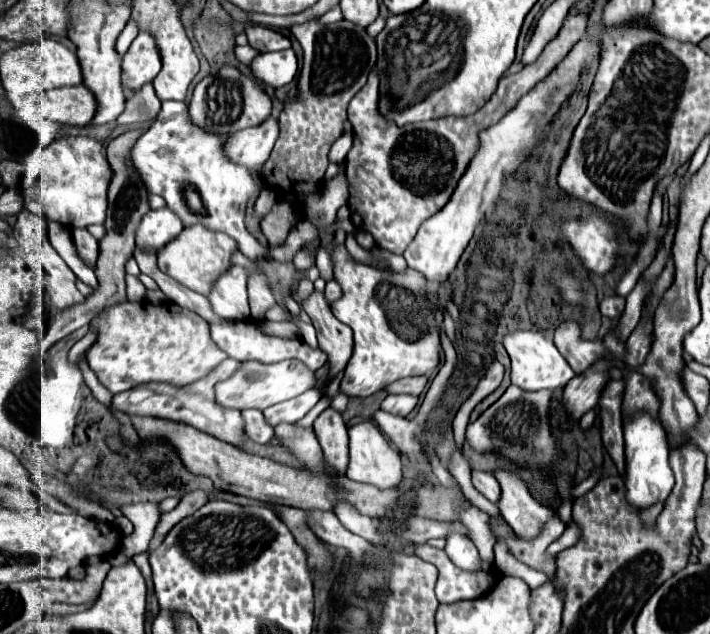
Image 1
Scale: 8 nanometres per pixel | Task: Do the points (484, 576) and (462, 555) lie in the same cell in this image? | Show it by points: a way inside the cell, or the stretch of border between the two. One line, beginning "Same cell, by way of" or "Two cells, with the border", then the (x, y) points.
Two cells, with the border (444, 548), (449, 559), (452, 559), (453, 563), (457, 564), (457, 567), (467, 571), (478, 568), (480, 559)

